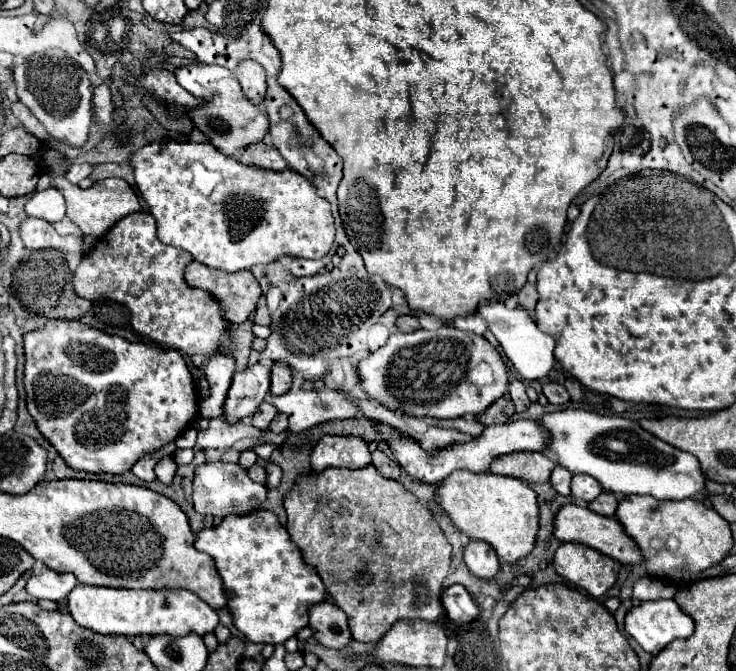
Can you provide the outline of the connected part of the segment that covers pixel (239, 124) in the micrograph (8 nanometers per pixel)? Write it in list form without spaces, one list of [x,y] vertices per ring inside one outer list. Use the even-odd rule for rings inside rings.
[[[190,64],[176,68],[174,74],[182,88],[186,88],[192,96],[206,100],[206,104],[192,110],[190,116],[194,126],[202,130],[220,152],[232,156],[236,150],[264,140],[264,136],[268,134],[268,114],[244,96],[238,80],[234,78],[234,72],[210,64]]]

